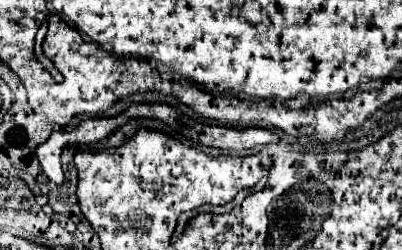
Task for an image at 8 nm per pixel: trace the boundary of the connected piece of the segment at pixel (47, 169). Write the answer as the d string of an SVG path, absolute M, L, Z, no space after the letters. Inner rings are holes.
M52 133L52 137L36 149L36 157L42 165L44 175L56 185L64 183L60 153L62 153L62 147L66 145L68 145L68 133Z

